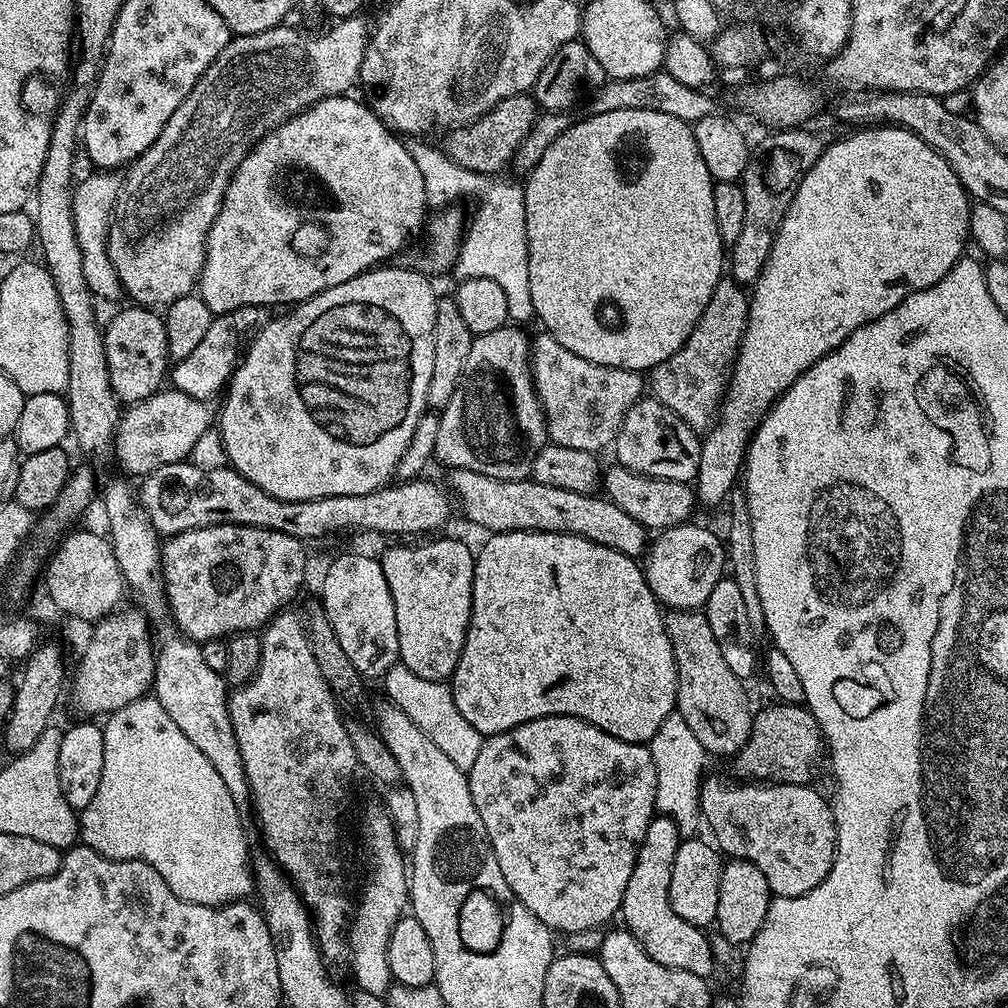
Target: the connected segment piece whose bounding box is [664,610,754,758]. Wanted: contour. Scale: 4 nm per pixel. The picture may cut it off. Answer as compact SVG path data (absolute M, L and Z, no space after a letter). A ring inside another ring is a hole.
M672 610L664 617L664 629L672 643L676 663L675 711L694 730L705 753L735 757L750 738L753 709L748 709L745 681L739 680L722 659L722 649L703 611Z

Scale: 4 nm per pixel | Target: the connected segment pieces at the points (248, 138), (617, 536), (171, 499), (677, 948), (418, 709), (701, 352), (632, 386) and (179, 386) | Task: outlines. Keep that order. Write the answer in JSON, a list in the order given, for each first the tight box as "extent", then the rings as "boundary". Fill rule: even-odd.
[{"extent":[108,15,370,309],"boundary":[[[359,15],[349,16],[346,20],[333,23],[333,28],[328,28],[325,32],[303,32],[300,28],[277,26],[258,34],[236,36],[229,39],[228,44],[222,50],[222,54],[218,54],[218,58],[205,70],[202,78],[198,78],[194,90],[190,90],[190,94],[182,102],[182,106],[178,106],[178,110],[174,110],[174,114],[170,114],[170,122],[166,122],[162,134],[158,134],[155,142],[137,160],[132,161],[127,169],[127,172],[129,171],[128,177],[125,175],[120,185],[116,205],[112,207],[112,223],[108,225],[108,257],[120,279],[123,295],[125,297],[128,295],[132,299],[129,301],[133,305],[150,309],[160,306],[156,304],[167,306],[174,303],[178,298],[189,295],[197,287],[200,271],[204,265],[204,255],[208,249],[208,227],[212,225],[218,210],[222,206],[228,183],[231,182],[232,175],[235,174],[236,167],[240,165],[242,158],[246,158],[246,154],[250,149],[267,132],[272,132],[279,124],[286,123],[291,116],[306,111],[308,107],[317,104],[320,100],[325,100],[331,96],[345,95],[349,91],[348,87],[359,81],[362,58],[364,57],[364,51],[368,49],[370,39],[370,28],[367,28],[360,19]]]},{"extent":[446,469,650,558],"boundary":[[[451,469],[449,480],[446,480],[451,495],[458,501],[458,508],[472,524],[485,528],[485,533],[497,532],[565,532],[571,536],[581,536],[590,542],[598,542],[602,546],[610,546],[622,554],[633,558],[643,557],[650,536],[622,506],[600,494],[578,494],[574,490],[558,490],[558,486],[542,486],[542,482],[525,478],[523,480],[499,480],[486,474],[478,474],[474,470]]]},{"extent":[138,462,454,542],"boundary":[[[181,462],[156,468],[150,475],[143,477],[139,481],[140,488],[138,484],[138,499],[140,507],[144,509],[149,522],[152,523],[152,529],[164,538],[176,536],[186,530],[205,528],[211,524],[241,524],[269,528],[278,530],[282,534],[290,534],[305,542],[316,540],[319,536],[328,536],[331,532],[340,532],[343,528],[361,528],[364,532],[381,532],[384,536],[416,538],[419,537],[416,536],[419,532],[432,532],[435,528],[442,527],[447,522],[452,508],[454,512],[454,500],[449,489],[443,483],[435,484],[428,479],[417,478],[394,482],[370,494],[338,494],[326,498],[290,502],[266,494],[264,490],[254,486],[246,478],[242,478],[231,466],[206,469],[191,462]]]},{"extent":[619,814,717,978],"boundary":[[[659,814],[652,817],[636,855],[634,874],[626,882],[619,915],[624,916],[623,927],[654,962],[708,978],[717,967],[711,954],[709,933],[678,918],[674,906],[670,906],[670,870],[674,870],[674,854],[678,854],[681,839],[678,826],[674,826],[671,818]]]},{"extent":[382,662,485,773],"boundary":[[[399,662],[383,676],[382,684],[383,695],[400,707],[423,730],[426,738],[430,738],[430,742],[434,742],[434,746],[438,746],[438,750],[442,750],[442,754],[446,754],[446,758],[454,762],[454,766],[468,773],[478,759],[478,750],[482,750],[485,737],[474,730],[474,726],[470,726],[470,722],[462,718],[462,714],[458,714],[451,687],[442,680],[418,678],[414,670]]]},{"extent":[650,278,749,434],"boundary":[[[722,278],[702,310],[702,318],[690,330],[690,338],[666,362],[650,369],[650,392],[661,400],[686,426],[698,434],[707,433],[716,423],[728,387],[728,377],[736,363],[736,354],[748,328],[749,293],[733,278]],[[652,376],[652,380],[651,380]]]},{"extent":[530,334,646,454],"boundary":[[[540,334],[540,337],[533,339],[530,344],[530,363],[532,366],[532,384],[536,387],[536,396],[540,400],[540,411],[544,413],[544,421],[548,427],[549,441],[558,446],[570,446],[574,450],[586,450],[593,454],[600,454],[603,448],[611,449],[616,442],[616,435],[622,426],[622,422],[626,418],[626,414],[630,410],[630,406],[634,406],[642,399],[646,392],[646,380],[641,373],[634,370],[626,370],[625,368],[615,368],[614,366],[602,366],[598,362],[590,362],[586,358],[578,358],[578,354],[574,354],[574,350],[566,350],[566,346],[557,337],[547,334]]]},{"extent":[170,304,270,401],"boundary":[[[244,304],[233,312],[219,313],[210,322],[210,330],[202,337],[202,342],[186,358],[175,361],[170,372],[170,384],[175,391],[190,394],[190,398],[211,401],[212,396],[219,397],[225,391],[226,385],[232,378],[242,359],[242,344],[240,336],[248,331],[259,329],[268,323],[270,313],[267,307],[258,304]]]}]

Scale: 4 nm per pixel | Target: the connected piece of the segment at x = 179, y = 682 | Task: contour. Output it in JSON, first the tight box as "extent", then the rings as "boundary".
{"extent":[154,634,252,810],"boundary":[[[176,634],[161,648],[159,645],[154,681],[156,701],[164,707],[166,714],[170,714],[170,718],[174,718],[178,730],[182,730],[182,734],[186,734],[186,738],[190,738],[190,742],[194,742],[194,746],[198,746],[198,750],[210,758],[210,766],[214,766],[214,770],[218,770],[218,778],[226,782],[226,790],[230,790],[234,806],[244,810],[249,807],[252,791],[246,778],[242,754],[238,750],[238,738],[234,734],[228,693],[225,677],[206,666],[206,658],[202,658],[197,641]]]}

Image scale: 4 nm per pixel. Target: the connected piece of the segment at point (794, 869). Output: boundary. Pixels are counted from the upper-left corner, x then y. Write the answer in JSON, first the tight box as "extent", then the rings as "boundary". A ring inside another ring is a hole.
{"extent":[700,775,836,897],"boundary":[[[707,775],[701,781],[700,788],[700,811],[705,823],[709,824],[714,838],[713,841],[717,844],[717,847],[729,857],[735,859],[749,860],[752,864],[758,866],[758,870],[762,871],[762,874],[766,876],[767,884],[770,886],[773,895],[780,897],[800,897],[802,894],[808,893],[818,886],[825,878],[826,874],[832,869],[832,859],[836,857],[836,819],[832,813],[832,805],[827,799],[823,800],[819,794],[812,789],[811,785],[803,784],[778,784],[778,783],[765,783],[758,782],[730,782],[726,778],[720,778],[718,776]]]}

